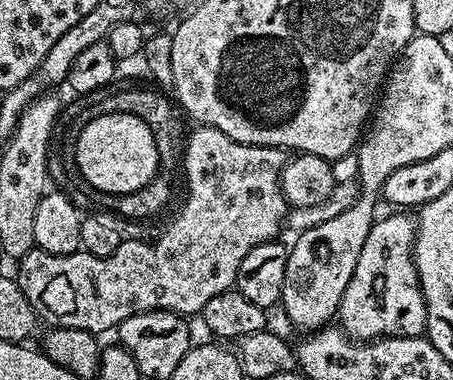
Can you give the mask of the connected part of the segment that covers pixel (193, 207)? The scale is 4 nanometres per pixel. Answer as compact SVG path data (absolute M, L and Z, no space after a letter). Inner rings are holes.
M198 125L194 127L194 130L190 133L190 138L186 141L186 202L183 203L182 210L175 215L174 222L167 227L166 233L160 234L151 245L146 241L128 239L123 245L116 247L116 251L112 251L112 255L107 257L97 257L85 251L69 253L68 255L52 255L48 251L37 247L29 249L17 262L16 280L20 291L24 291L24 295L32 303L32 307L38 313L39 318L47 326L60 329L83 329L95 335L103 335L102 333L108 332L109 329L110 332L117 330L118 325L124 323L124 319L128 319L132 315L156 311L157 309L183 315L201 314L203 307L208 303L208 299L212 299L221 293L231 292L235 288L240 271L240 262L243 261L244 255L248 255L248 251L252 251L252 247L260 247L260 243L273 241L279 236L278 232L283 232L288 206L282 194L280 179L287 160L287 150L273 149L267 145L240 143L236 139L228 139L228 135L224 135L224 131L216 131L216 127Z

